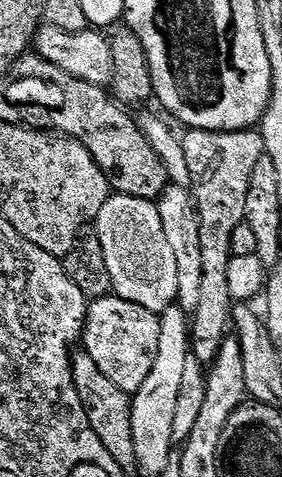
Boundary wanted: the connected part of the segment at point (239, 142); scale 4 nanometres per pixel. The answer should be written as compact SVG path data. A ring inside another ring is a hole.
M188 130L182 136L187 165L190 168L190 191L200 217L200 245L202 246L202 290L198 306L190 314L190 352L205 366L216 360L220 343L230 332L234 304L226 270L230 270L233 255L230 234L245 223L246 194L250 190L250 174L258 166L258 158L265 156L259 131L207 132Z

